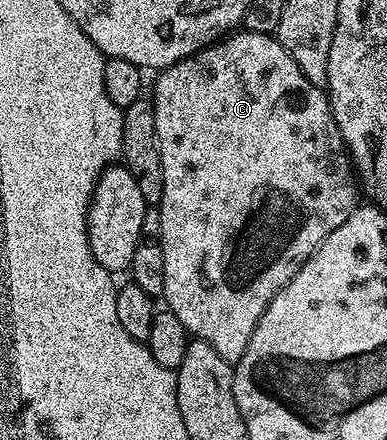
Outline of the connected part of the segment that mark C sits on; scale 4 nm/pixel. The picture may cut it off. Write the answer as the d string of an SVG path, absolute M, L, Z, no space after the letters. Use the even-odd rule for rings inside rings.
M245 29L239 30L237 33L231 33L219 39L218 42L210 44L209 47L203 47L201 51L189 55L179 63L172 64L171 67L161 68L157 75L158 80L154 83L152 102L156 113L156 141L160 149L160 165L164 169L164 197L156 205L160 213L160 233L157 242L161 243L164 249L164 289L161 298L166 299L165 306L172 313L176 313L177 319L184 324L184 329L190 336L208 341L208 345L212 345L212 349L216 349L216 353L220 353L220 357L224 357L224 361L228 361L233 365L240 361L240 357L244 357L244 353L248 349L248 341L252 337L264 309L268 309L272 297L276 297L276 293L280 293L280 289L284 289L284 285L288 285L288 281L292 281L292 277L296 277L296 273L302 268L309 255L318 248L320 241L324 241L324 237L328 237L328 233L332 233L332 229L340 229L340 225L344 225L344 221L348 221L350 214L359 207L360 183L356 178L355 168L352 166L350 152L347 151L345 143L342 142L342 134L334 120L334 114L330 108L329 94L312 81L308 81L308 77L304 77L304 73L300 73L300 65L296 65L296 61L292 61L288 49L284 49L284 45L280 45L280 41L274 35L265 35L264 33L256 33Z

